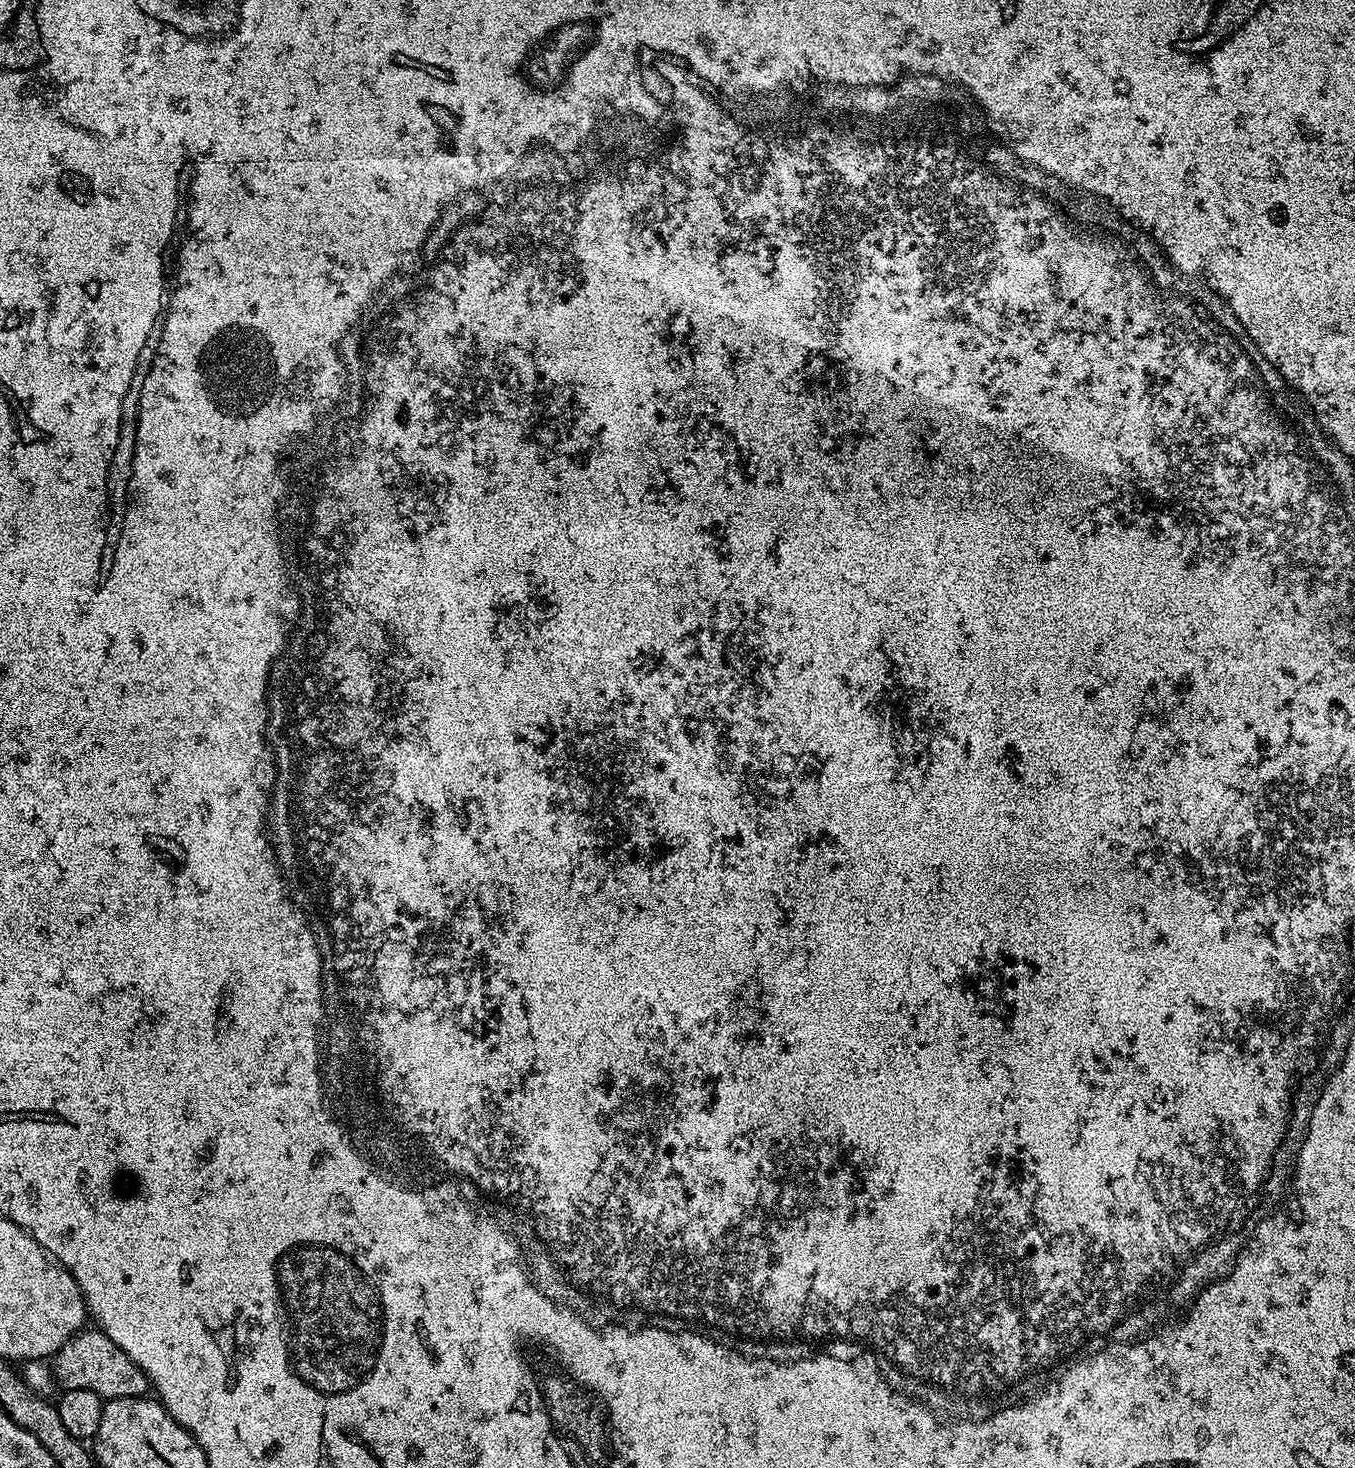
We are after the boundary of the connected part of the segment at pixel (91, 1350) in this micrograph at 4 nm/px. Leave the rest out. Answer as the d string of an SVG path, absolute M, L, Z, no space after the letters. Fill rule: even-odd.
M81 1330L69 1337L56 1351L55 1356L51 1357L50 1371L53 1381L64 1390L94 1390L94 1394L98 1394L105 1402L114 1398L148 1396L150 1385L140 1367L121 1348L114 1346L114 1342L110 1342L104 1332L88 1331Z

